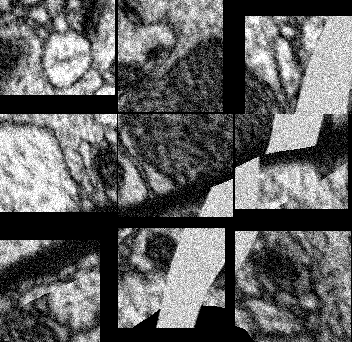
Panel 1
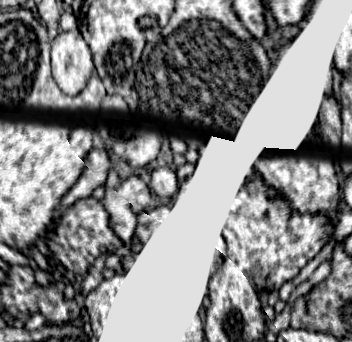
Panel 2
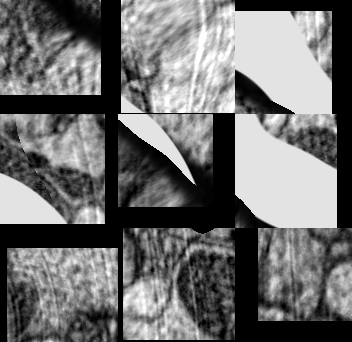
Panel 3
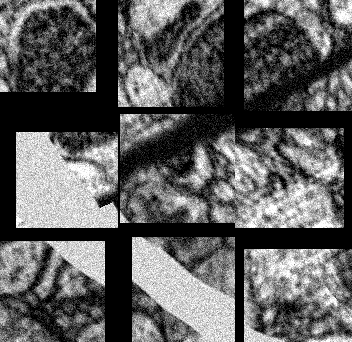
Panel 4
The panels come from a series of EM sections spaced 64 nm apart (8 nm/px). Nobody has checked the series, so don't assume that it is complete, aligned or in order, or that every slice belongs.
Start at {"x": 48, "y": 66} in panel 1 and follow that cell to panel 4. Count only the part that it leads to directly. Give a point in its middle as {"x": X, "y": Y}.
{"x": 146, "y": 90}

